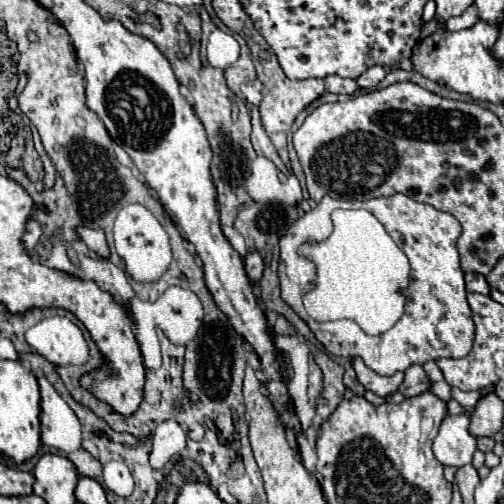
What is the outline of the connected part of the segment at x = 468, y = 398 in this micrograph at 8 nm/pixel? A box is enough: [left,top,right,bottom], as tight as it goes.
[452,386,494,408]

